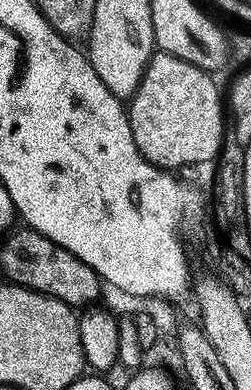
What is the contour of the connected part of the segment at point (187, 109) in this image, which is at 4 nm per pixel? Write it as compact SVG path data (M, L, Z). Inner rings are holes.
M164 52L153 53L153 55L151 56L151 60L147 64L147 68L143 72L143 80L139 84L139 88L137 89L136 92L133 93L132 98L128 99L128 102L127 102L127 113L129 115L129 123L131 124L131 136L135 136L135 144L139 148L139 152L141 153L141 155L145 159L148 160L149 163L151 163L151 165L159 166L163 170L173 172L173 171L176 171L178 169L176 166L197 166L200 164L200 162L209 162L212 160L213 157L216 156L217 153L220 152L221 142L222 142L222 146L223 146L223 139L226 137L226 134L227 134L227 118L226 118L226 115L223 113L223 94L222 94L222 91L221 91L221 94L219 91L217 91L217 86L215 83L213 83L213 77L214 77L214 75L212 73L210 73L210 71L202 70L201 67L196 66L195 64L191 64L187 60L179 60L175 56L171 56L170 54L166 54Z

